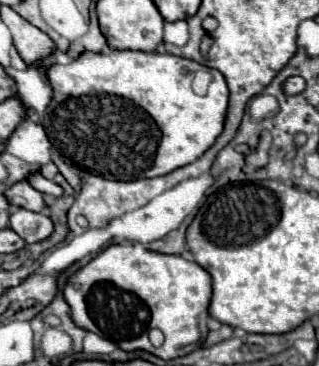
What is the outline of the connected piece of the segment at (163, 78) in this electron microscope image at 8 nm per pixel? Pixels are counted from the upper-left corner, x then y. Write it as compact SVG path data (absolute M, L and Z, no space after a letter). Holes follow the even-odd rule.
M111 50L107 54L85 52L71 64L49 66L47 78L53 86L53 100L47 106L43 128L51 144L59 150L65 162L71 162L77 168L107 180L141 180L165 176L175 168L187 166L203 156L203 152L215 144L219 132L223 132L223 120L227 116L229 104L225 76L219 70L207 68L195 60L135 50ZM197 70L207 70L215 78L207 96L197 96L191 90L193 74Z

